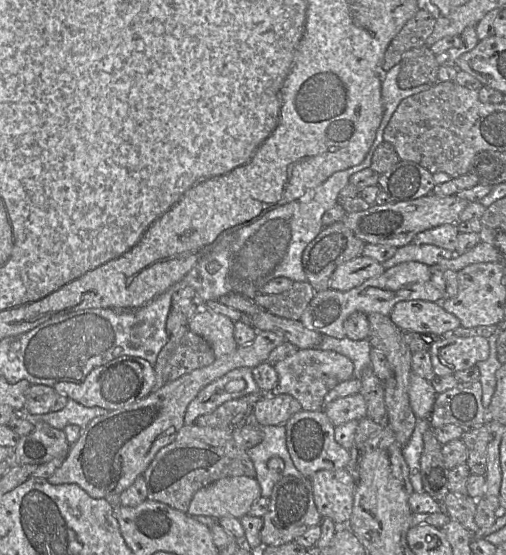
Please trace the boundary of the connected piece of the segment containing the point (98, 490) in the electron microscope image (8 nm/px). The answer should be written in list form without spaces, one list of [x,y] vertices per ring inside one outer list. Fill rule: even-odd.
[[[257,331],[251,343],[216,358],[212,364],[165,383],[136,403],[122,409],[108,410],[106,414],[94,418],[81,430],[79,439],[71,445],[62,465],[47,479],[48,483],[76,484],[94,499],[120,495],[137,477],[143,475],[157,452],[176,439],[177,433],[185,425],[187,407],[201,389],[233,369],[254,368],[267,362],[270,352],[284,341],[284,337],[276,332]]]

